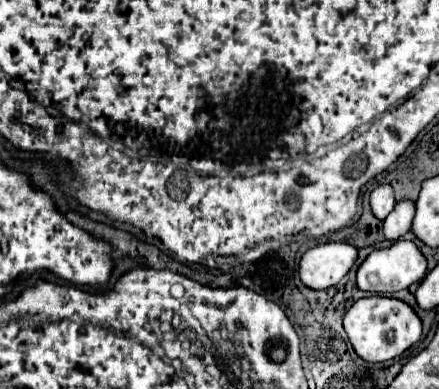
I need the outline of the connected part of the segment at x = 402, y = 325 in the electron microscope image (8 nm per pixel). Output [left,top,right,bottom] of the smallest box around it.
[344,295,422,363]

